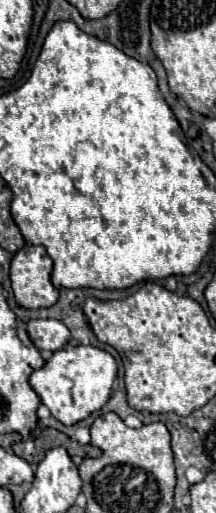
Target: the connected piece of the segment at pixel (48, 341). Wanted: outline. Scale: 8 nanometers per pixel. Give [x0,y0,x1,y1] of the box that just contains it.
[28,319,68,351]

